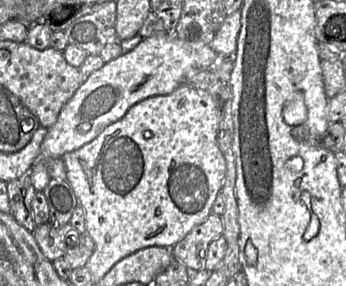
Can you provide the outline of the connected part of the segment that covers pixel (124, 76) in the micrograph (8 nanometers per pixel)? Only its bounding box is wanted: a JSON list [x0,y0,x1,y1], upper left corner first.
[29,34,220,192]

